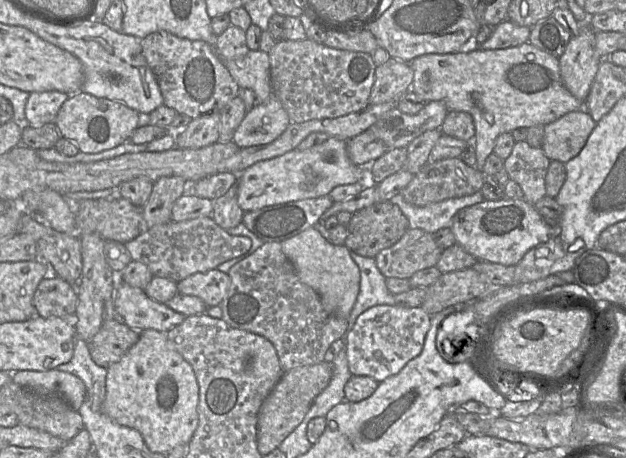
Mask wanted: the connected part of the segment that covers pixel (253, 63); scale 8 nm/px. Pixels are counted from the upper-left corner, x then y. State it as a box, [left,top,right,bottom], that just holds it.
[222,51,272,104]

